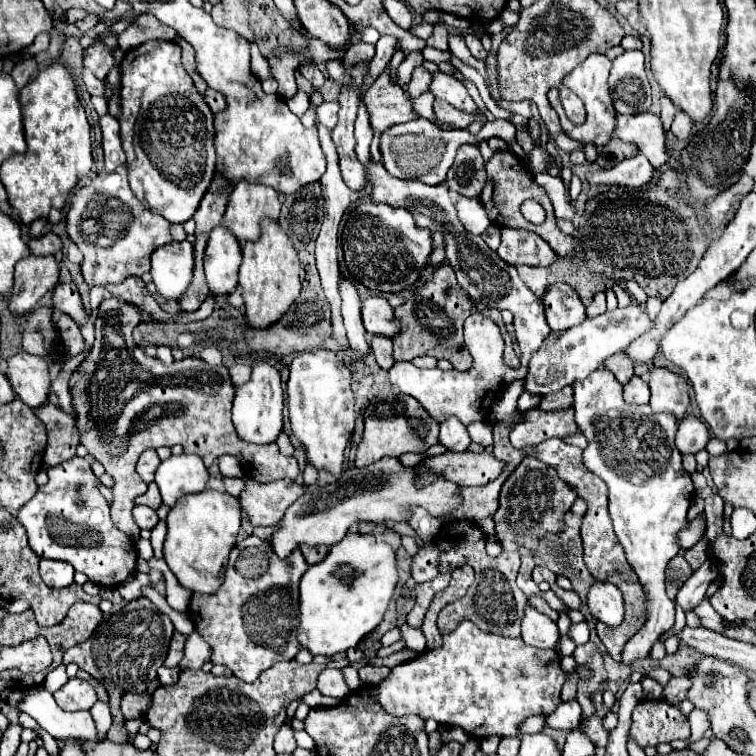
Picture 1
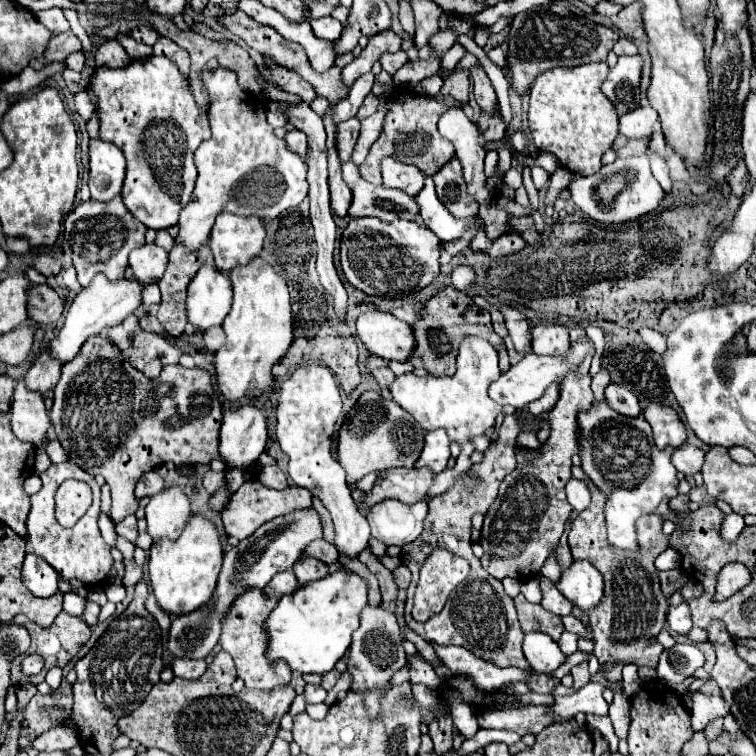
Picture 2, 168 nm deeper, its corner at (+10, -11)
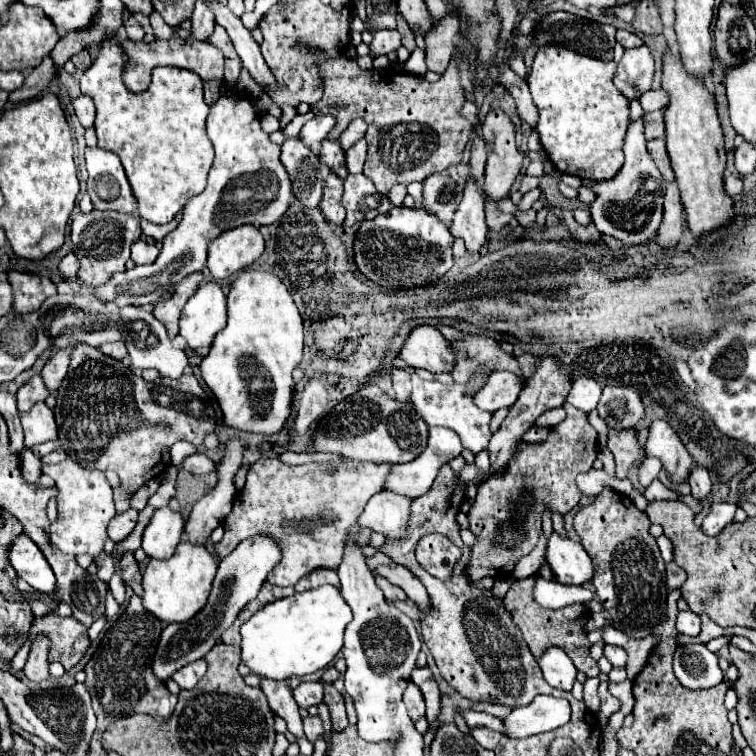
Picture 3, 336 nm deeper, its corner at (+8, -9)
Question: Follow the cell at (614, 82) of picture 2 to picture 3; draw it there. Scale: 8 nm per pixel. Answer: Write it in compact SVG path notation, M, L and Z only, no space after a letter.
M648 46L626 50L622 60L618 62L618 72L614 84L628 98L640 98L644 92L652 88L654 76L654 58Z

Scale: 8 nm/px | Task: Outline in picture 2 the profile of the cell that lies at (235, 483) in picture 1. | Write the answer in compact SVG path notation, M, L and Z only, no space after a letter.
M208 470L206 474L204 474L204 488L208 490L208 494L216 494L222 486L224 486L224 472L212 472L212 470Z

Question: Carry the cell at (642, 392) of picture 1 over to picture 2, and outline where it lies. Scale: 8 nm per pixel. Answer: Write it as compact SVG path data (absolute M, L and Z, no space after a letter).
M610 384L606 388L606 402L610 408L614 408L622 416L638 416L640 414L638 398L620 384Z

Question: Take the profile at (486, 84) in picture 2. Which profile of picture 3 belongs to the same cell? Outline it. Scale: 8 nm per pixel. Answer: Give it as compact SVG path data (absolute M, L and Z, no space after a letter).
M490 112L486 116L482 128L480 128L480 136L484 138L486 150L488 150L488 162L486 162L482 192L484 192L486 200L500 202L510 192L516 176L522 172L524 154L520 154L518 148L516 148L516 142L514 142L514 124L508 120L508 116L504 112Z

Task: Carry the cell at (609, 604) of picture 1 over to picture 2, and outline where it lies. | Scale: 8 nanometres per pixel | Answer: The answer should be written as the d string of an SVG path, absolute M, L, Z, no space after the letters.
M572 562L572 566L562 572L562 578L556 588L584 614L596 610L604 594L602 576L588 562Z

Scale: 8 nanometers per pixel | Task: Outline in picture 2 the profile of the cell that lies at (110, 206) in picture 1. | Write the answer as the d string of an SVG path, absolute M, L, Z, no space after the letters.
M120 196L108 202L86 200L74 206L74 210L64 218L62 252L72 256L74 268L78 272L78 282L86 288L96 274L106 274L108 280L118 282L124 278L128 268L128 254L146 242L146 226L140 224L122 204Z

